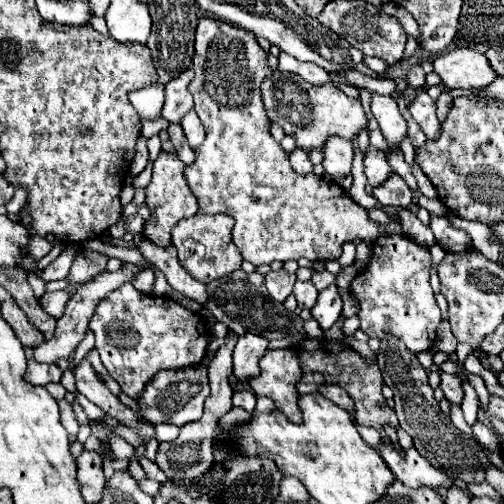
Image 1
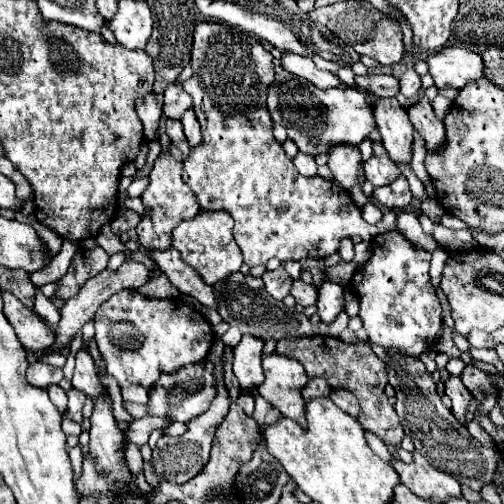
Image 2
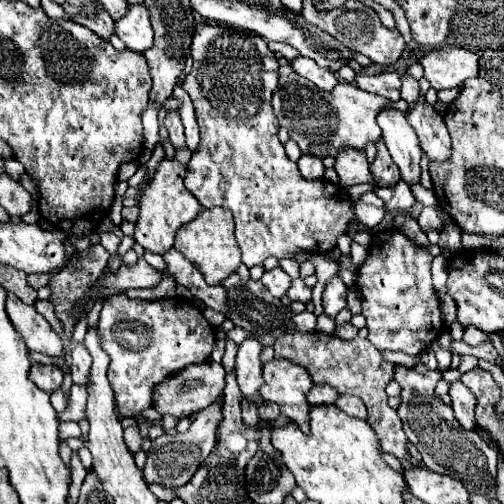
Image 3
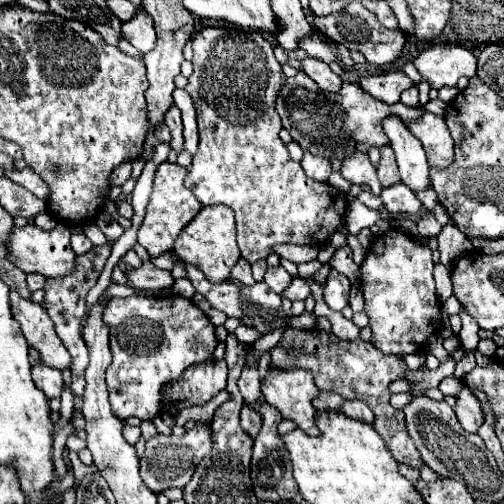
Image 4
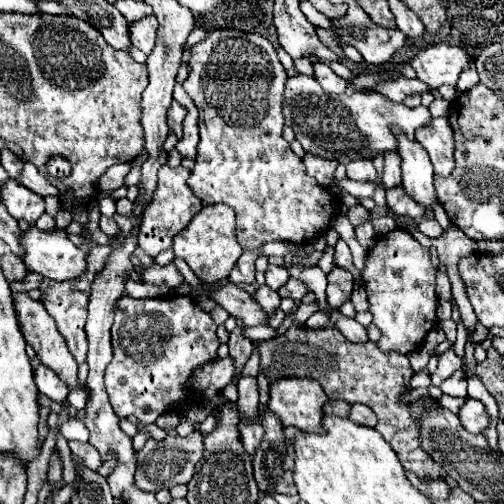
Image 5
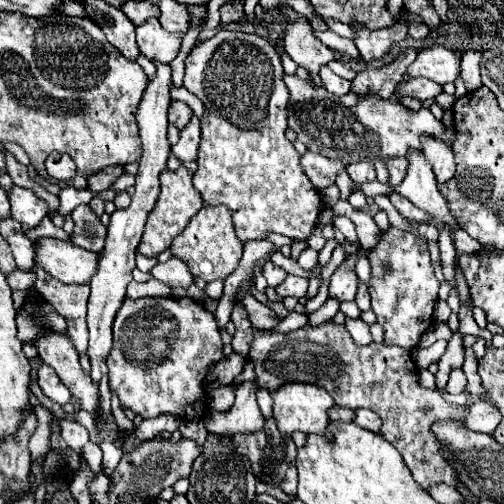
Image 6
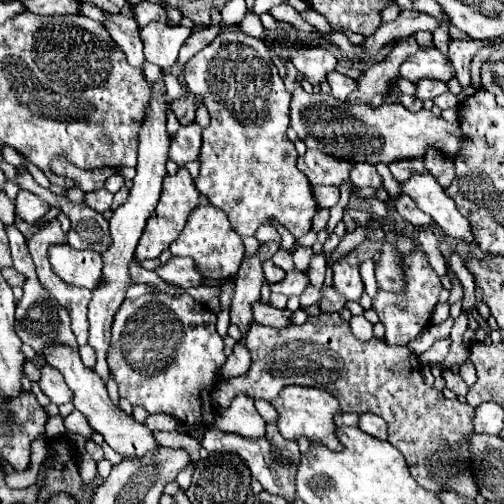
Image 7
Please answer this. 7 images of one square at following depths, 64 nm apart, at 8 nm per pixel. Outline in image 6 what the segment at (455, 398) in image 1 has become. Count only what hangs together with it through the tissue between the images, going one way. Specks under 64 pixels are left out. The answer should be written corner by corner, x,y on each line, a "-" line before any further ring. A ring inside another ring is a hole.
476,400
474,404
468,406
468,416
466,416
466,424
464,424
468,430
492,434
498,424
500,424
500,412
490,402

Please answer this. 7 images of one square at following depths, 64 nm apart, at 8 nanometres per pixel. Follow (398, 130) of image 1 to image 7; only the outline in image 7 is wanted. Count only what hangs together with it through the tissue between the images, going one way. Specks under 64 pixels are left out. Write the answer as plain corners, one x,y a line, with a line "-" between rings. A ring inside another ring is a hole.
416,172
412,174
402,186
402,194
410,196
416,206
430,214
432,220
444,230
446,236
462,242
476,242
470,222
456,210
454,202
444,194
442,186
436,182
436,178
430,172

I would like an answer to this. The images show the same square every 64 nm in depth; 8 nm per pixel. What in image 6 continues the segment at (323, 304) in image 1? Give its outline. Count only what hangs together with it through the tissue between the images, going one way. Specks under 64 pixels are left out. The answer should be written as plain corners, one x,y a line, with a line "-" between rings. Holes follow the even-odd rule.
350,256
348,260
344,260
340,264
340,268
332,274
330,278
330,298
338,300
338,302
346,302
346,300
354,300
356,296
356,288
358,288
358,276
354,272
354,264
356,264
356,256

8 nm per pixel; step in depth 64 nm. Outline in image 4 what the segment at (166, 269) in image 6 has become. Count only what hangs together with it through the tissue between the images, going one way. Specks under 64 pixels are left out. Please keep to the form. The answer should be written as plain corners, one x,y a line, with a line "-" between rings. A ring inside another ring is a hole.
142,262
140,268
130,268
124,272
132,288
140,290
162,290
174,284
174,278
168,270
156,268
152,262

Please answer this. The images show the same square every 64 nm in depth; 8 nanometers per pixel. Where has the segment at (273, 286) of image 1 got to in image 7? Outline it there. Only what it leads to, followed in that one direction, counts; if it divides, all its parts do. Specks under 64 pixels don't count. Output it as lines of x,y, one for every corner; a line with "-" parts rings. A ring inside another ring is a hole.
266,260
264,262
264,276
266,276
268,284
276,284
276,282
280,282
286,276
286,272
282,268
278,268
272,260

